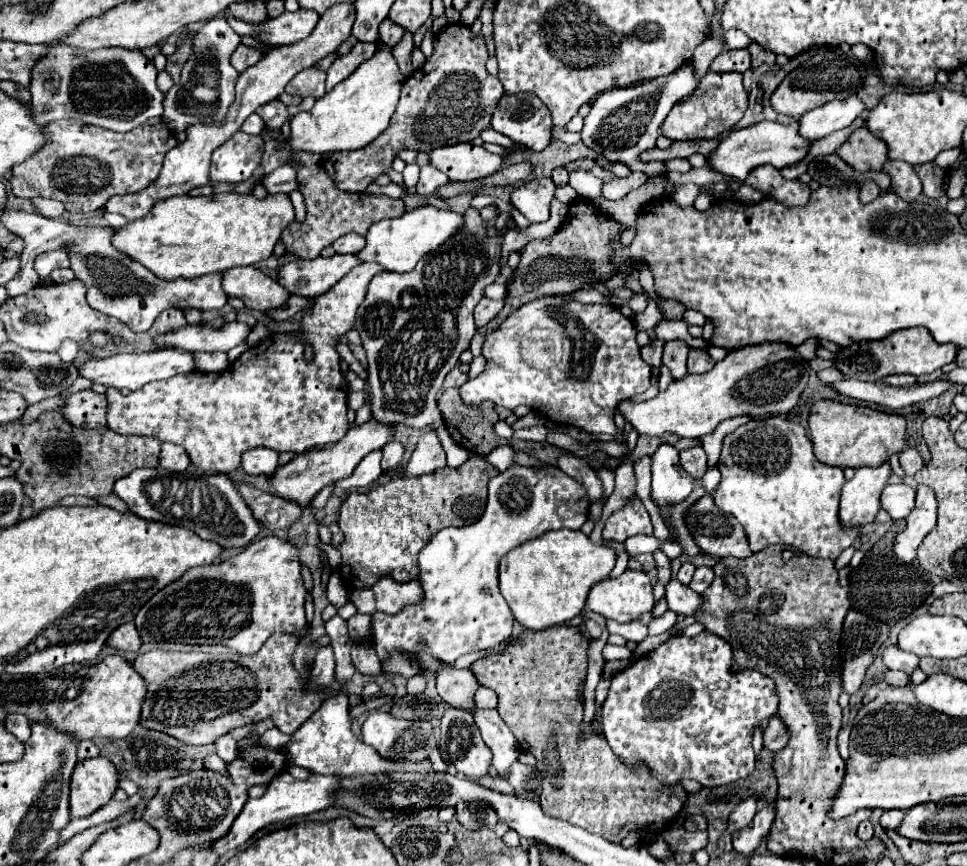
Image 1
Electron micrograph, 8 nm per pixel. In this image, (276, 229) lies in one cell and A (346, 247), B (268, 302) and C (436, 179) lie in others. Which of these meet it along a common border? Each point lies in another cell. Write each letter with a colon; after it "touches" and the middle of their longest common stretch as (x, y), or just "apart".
A: apart
B: touches (237, 266)
C: apart

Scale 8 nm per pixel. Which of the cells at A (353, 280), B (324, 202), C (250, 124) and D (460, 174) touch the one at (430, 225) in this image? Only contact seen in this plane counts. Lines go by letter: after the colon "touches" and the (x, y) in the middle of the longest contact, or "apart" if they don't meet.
A: touches (375, 262)
B: touches (382, 220)
C: apart
D: apart

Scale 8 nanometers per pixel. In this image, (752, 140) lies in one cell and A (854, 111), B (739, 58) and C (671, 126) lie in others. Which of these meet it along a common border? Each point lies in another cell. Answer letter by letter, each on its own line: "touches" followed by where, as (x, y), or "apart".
A: touches (802, 134)
B: apart
C: touches (727, 132)

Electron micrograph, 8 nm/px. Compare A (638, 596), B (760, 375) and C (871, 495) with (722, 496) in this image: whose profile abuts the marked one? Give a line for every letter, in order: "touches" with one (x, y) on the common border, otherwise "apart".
A: apart
B: touches (769, 416)
C: touches (838, 509)

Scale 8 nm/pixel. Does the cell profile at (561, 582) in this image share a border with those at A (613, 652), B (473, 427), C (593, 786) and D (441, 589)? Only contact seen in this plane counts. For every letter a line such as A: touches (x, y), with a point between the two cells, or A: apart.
A: apart
B: apart
C: touches (543, 628)
D: touches (513, 548)

